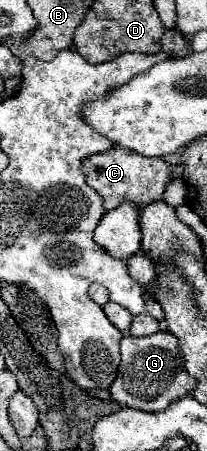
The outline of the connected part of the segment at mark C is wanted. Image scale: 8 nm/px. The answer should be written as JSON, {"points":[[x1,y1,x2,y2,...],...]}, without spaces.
{"points":[[110,148,102,154,88,156,82,164,82,174,104,200,104,210,114,210,120,202,132,202,138,208,150,202,164,200,164,190,172,182,172,168,162,158,146,158,124,148]]}

